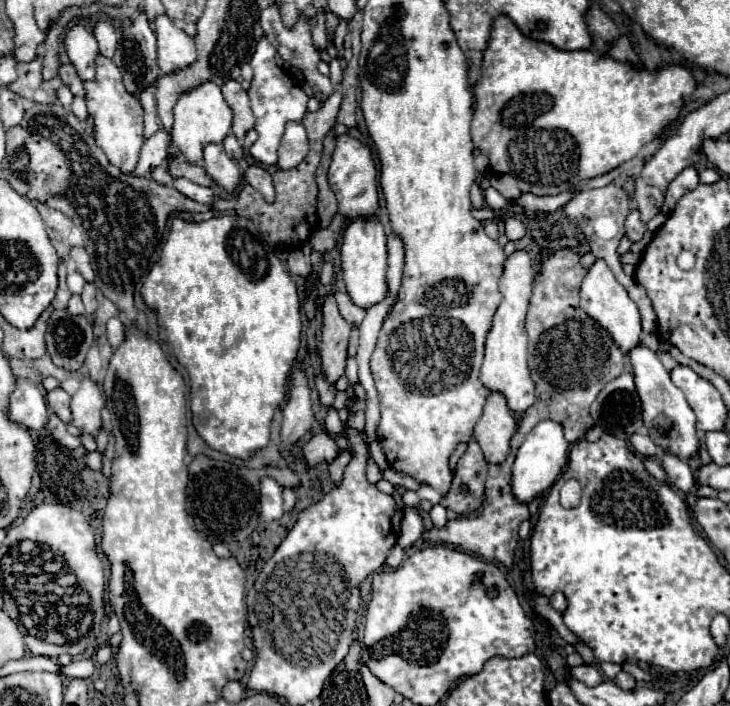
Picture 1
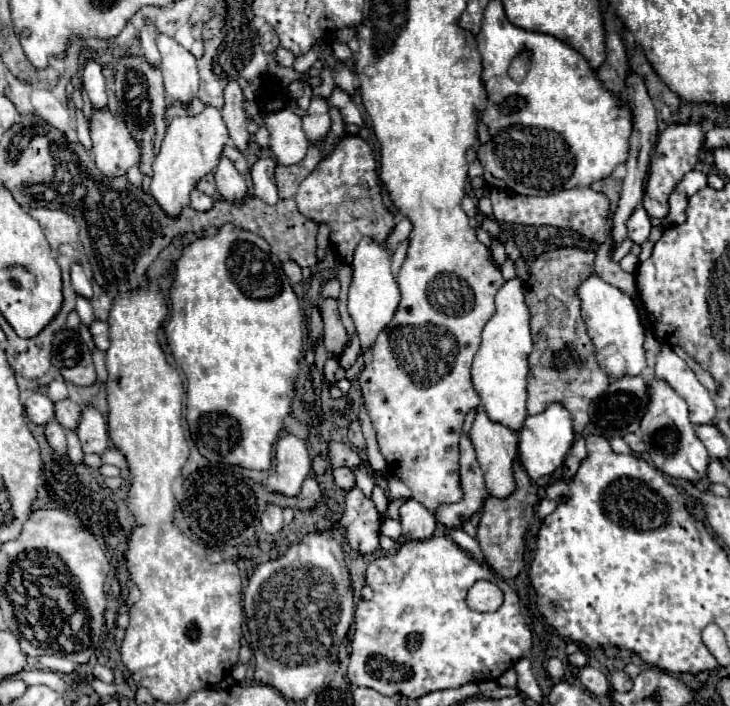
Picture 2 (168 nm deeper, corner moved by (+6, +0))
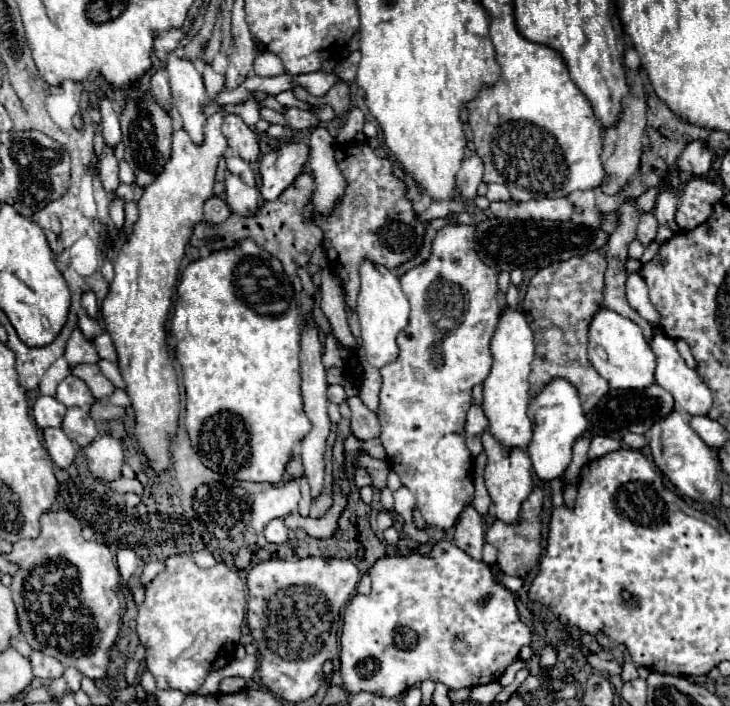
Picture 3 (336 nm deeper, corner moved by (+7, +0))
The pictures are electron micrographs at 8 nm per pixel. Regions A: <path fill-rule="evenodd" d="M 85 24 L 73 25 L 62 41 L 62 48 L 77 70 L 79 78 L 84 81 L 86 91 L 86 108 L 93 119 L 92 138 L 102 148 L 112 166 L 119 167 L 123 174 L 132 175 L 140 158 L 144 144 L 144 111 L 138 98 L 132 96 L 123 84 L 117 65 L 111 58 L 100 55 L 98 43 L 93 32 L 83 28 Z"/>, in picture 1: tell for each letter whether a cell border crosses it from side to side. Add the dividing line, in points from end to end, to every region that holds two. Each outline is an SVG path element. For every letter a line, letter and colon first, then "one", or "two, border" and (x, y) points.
A: two, border (99, 54), (95, 60), (94, 78), (84, 81)

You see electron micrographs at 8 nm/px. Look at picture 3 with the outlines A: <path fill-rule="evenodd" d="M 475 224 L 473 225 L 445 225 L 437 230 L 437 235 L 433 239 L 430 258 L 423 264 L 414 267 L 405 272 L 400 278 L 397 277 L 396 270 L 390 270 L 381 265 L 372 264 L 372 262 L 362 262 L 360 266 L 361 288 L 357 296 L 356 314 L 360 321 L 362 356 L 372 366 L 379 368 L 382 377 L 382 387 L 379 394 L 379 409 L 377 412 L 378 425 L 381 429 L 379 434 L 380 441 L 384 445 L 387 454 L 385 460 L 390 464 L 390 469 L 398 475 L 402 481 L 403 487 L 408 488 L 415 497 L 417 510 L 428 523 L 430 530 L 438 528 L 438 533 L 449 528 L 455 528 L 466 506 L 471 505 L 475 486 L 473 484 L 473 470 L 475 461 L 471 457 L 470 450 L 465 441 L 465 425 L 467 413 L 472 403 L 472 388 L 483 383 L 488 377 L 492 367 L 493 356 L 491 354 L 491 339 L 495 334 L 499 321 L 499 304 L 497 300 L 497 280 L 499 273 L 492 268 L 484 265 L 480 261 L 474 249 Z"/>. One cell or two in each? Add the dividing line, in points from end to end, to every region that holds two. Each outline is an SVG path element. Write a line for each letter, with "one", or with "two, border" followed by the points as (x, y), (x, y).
A: two, border (399, 278), (401, 290), (409, 303), (408, 322), (396, 337), (398, 357), (379, 369)

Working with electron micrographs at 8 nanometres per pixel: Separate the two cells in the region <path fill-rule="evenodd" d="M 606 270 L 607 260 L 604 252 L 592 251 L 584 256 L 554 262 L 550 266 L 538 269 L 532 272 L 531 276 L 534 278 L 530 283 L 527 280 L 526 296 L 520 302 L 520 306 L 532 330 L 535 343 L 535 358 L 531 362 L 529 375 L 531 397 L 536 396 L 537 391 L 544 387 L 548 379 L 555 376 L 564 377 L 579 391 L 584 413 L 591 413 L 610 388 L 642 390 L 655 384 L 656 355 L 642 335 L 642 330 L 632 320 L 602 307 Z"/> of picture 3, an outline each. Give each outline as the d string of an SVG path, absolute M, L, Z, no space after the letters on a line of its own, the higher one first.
M592 251L538 269L532 272L534 278L530 283L527 280L526 296L520 306L535 343L535 358L529 375L531 397L536 396L548 379L564 377L579 391L584 413L591 413L609 391L608 381L592 366L587 352L589 327L596 312L602 308L606 270L604 252Z
M602 307L592 319L588 339L590 363L611 389L642 390L655 384L656 355L632 320Z

